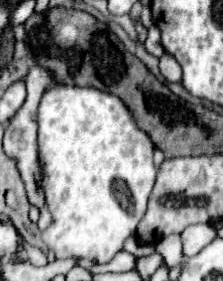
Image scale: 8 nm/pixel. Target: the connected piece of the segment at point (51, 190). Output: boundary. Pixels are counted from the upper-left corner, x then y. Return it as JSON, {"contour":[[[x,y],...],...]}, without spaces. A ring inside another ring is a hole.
{"contour":[[[52,85],[42,95],[42,101],[40,101],[40,107],[38,107],[38,153],[40,153],[40,169],[42,169],[42,187],[44,187],[44,195],[46,195],[50,213],[52,213],[52,225],[42,233],[44,243],[56,253],[58,259],[84,257],[84,259],[90,259],[92,263],[108,263],[118,251],[124,251],[124,241],[128,237],[136,235],[136,227],[146,213],[148,197],[152,193],[154,179],[156,179],[156,167],[152,163],[154,145],[150,143],[148,135],[136,127],[132,115],[128,115],[128,109],[124,107],[124,103],[120,103],[120,99],[116,99],[114,95],[104,95],[104,91],[96,91],[92,87],[82,89],[82,87]]]}

